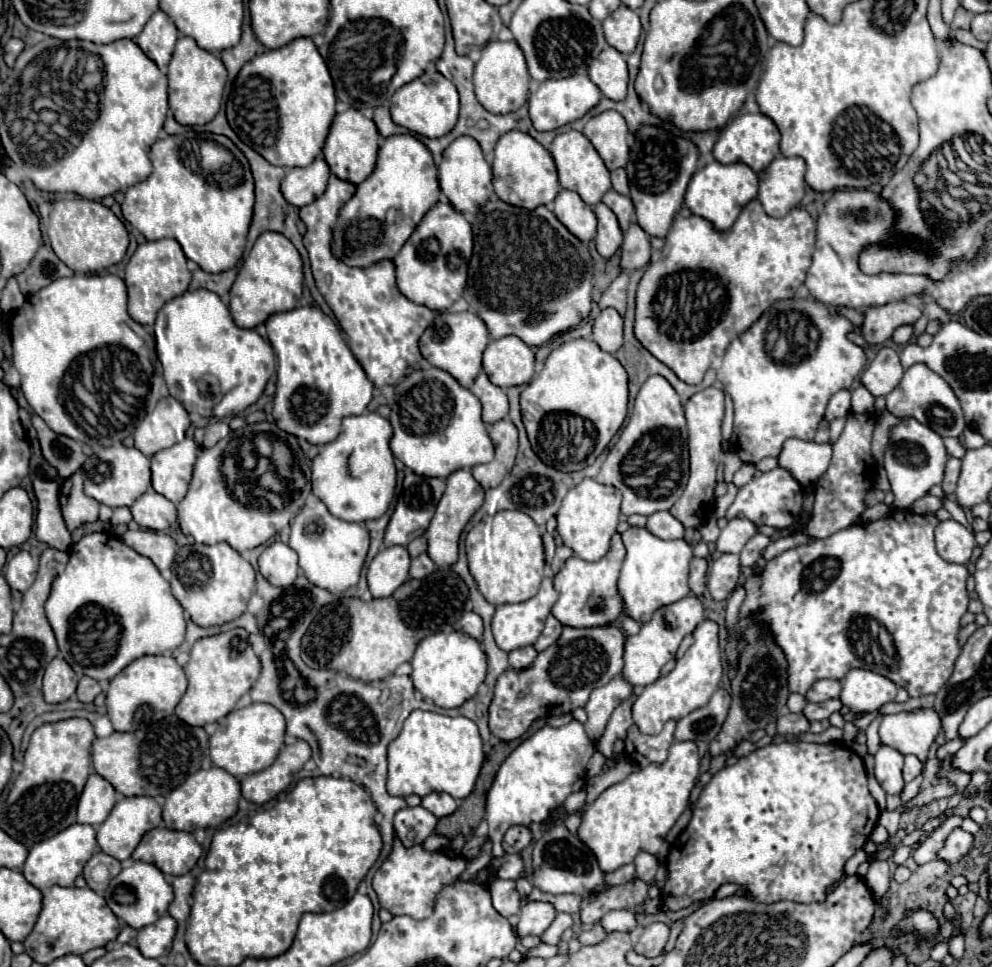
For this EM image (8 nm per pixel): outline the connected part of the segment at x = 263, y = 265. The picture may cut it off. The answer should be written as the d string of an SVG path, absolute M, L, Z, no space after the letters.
M278 232L258 236L230 290L230 312L240 328L256 328L268 316L292 310L302 296L302 260L294 244Z

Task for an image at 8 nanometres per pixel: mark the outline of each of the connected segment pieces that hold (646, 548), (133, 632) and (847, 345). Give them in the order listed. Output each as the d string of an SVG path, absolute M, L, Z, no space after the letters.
M630 526L622 534L622 542L626 548L626 558L622 562L618 592L624 602L624 616L644 624L658 608L678 602L690 594L688 576L692 548L686 540L660 540L646 528Z
M96 532L96 534L88 534L84 536L78 544L72 544L70 550L70 560L68 560L68 566L66 570L54 578L52 582L52 592L46 600L46 616L50 620L50 626L56 634L56 640L58 640L58 648L60 648L60 656L72 666L72 670L78 674L78 676L90 676L94 680L112 680L122 668L126 668L132 660L140 658L140 656L146 656L146 654L170 654L172 650L176 650L182 640L184 640L184 634L186 634L186 620L184 620L184 610L180 606L180 602L172 596L170 592L170 586L168 582L160 576L160 572L156 570L156 566L144 558L144 556L138 556L132 548L128 548L126 544L122 544L122 540L114 534L106 534L106 532Z
M796 296L774 302L744 334L740 334L728 346L718 370L718 380L734 400L734 432L730 438L730 448L740 456L742 462L758 464L762 458L778 456L784 440L788 438L814 440L830 396L840 388L850 390L854 378L860 374L860 370L864 370L866 364L864 350L846 338L850 330L852 324L842 316L834 316L828 306L812 300L810 296Z

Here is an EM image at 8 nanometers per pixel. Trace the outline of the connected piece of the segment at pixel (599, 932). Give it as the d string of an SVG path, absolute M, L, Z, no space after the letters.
M596 926L596 928L590 930L590 932L582 932L578 940L580 940L582 944L598 944L598 942L604 940L604 936L606 936L606 934L604 934L602 926Z

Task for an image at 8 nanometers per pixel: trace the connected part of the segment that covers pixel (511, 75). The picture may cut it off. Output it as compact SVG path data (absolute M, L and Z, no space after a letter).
M488 42L482 48L482 58L474 68L474 88L478 102L492 114L508 114L518 110L528 100L530 74L526 60L516 42Z

